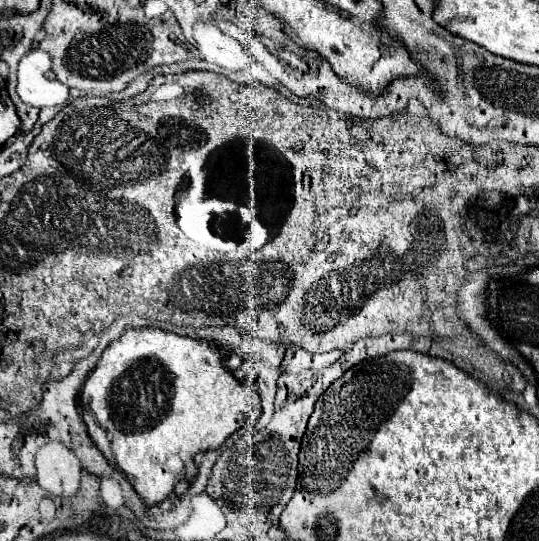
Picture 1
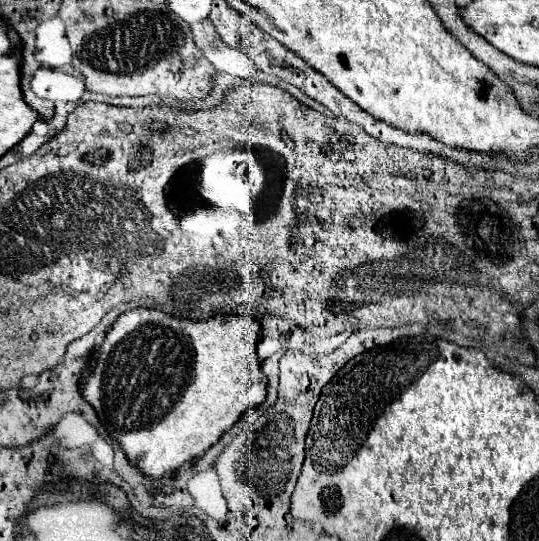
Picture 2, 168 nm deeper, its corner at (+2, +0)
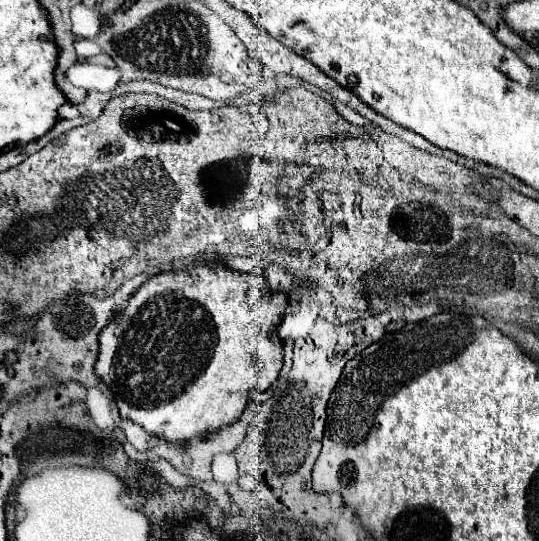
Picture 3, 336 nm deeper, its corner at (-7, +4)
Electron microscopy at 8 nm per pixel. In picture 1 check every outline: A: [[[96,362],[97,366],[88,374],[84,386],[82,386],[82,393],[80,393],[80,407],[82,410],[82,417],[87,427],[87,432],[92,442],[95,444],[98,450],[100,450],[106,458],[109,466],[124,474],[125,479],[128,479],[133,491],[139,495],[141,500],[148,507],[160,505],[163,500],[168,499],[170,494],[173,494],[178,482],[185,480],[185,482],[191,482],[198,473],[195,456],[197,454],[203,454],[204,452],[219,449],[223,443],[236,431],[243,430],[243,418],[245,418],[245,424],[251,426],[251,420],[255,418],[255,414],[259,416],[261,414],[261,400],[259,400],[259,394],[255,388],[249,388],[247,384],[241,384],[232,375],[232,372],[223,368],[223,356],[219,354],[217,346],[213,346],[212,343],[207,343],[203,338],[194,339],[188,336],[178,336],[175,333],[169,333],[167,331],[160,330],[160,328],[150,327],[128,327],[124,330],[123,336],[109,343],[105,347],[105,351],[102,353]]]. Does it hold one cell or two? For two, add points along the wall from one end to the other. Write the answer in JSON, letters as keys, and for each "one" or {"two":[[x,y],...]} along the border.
{"A":"one"}

